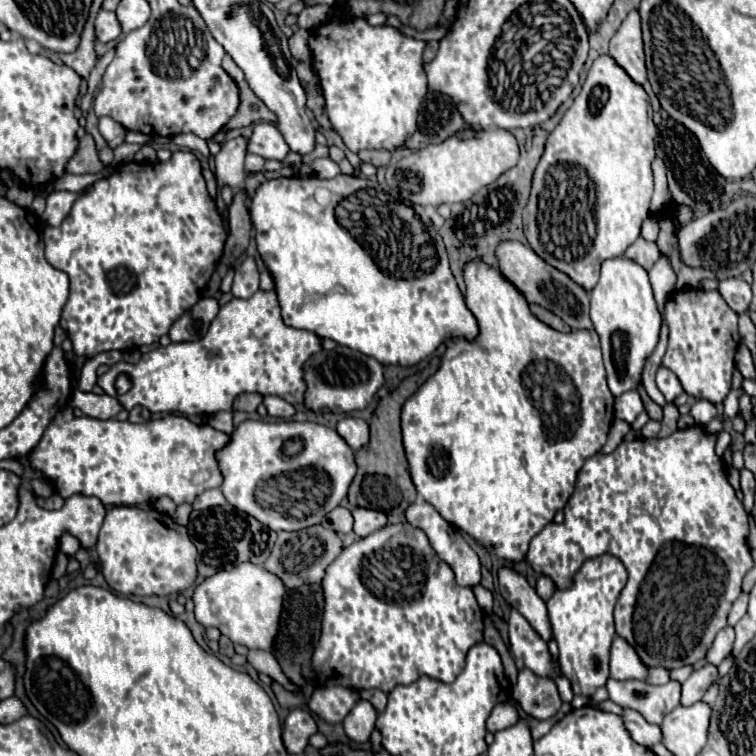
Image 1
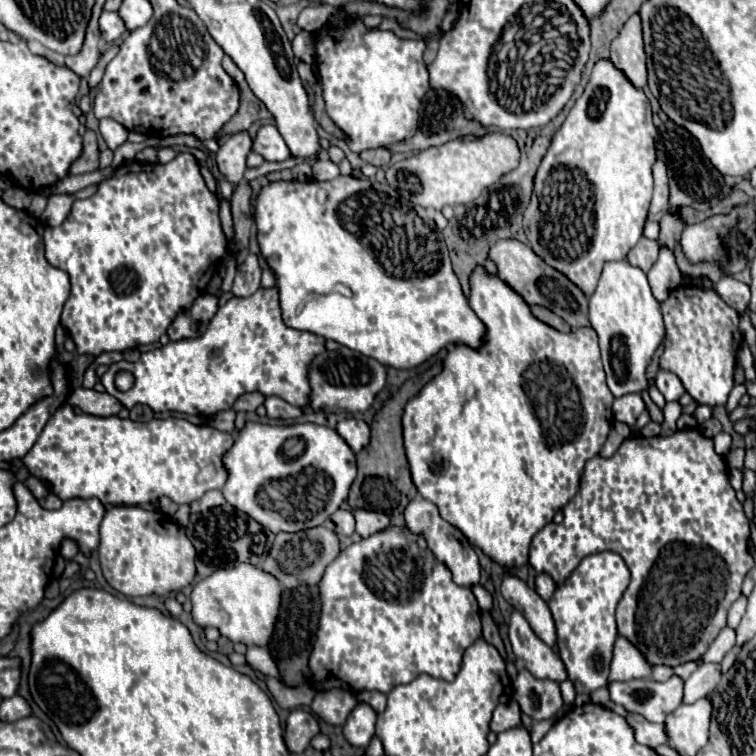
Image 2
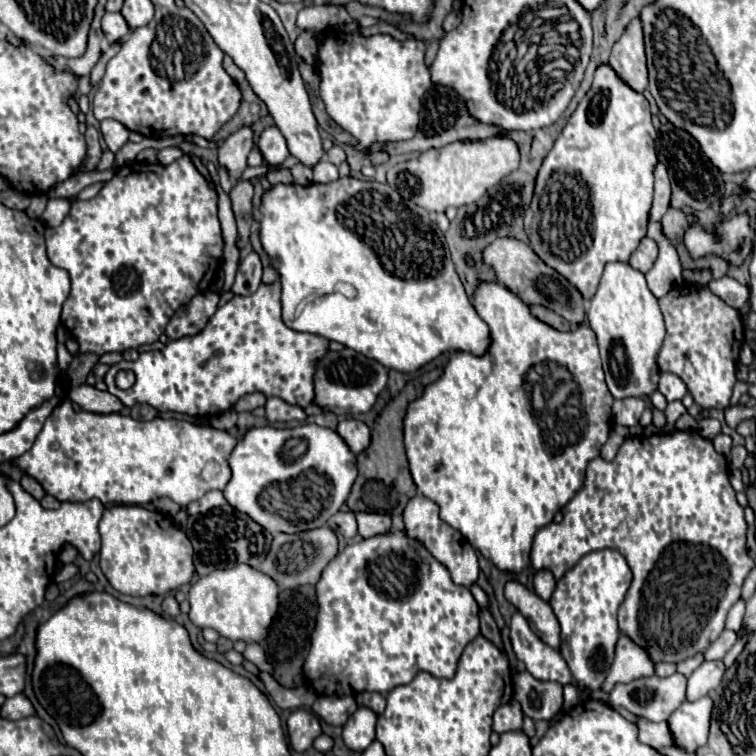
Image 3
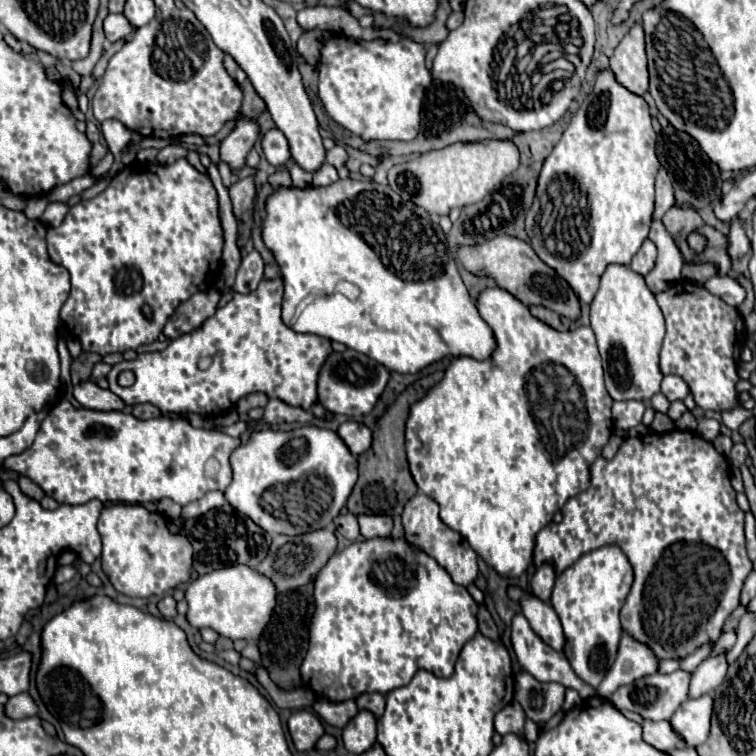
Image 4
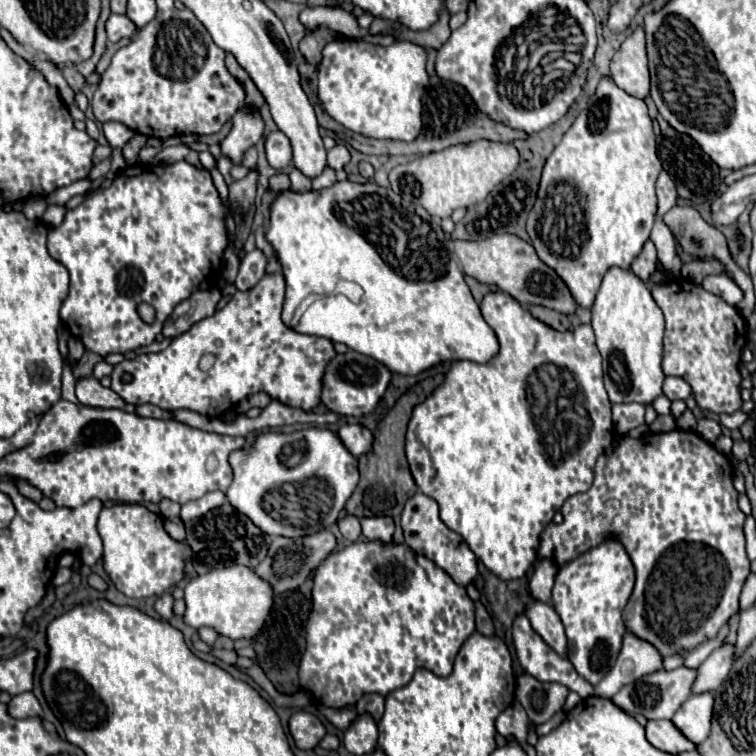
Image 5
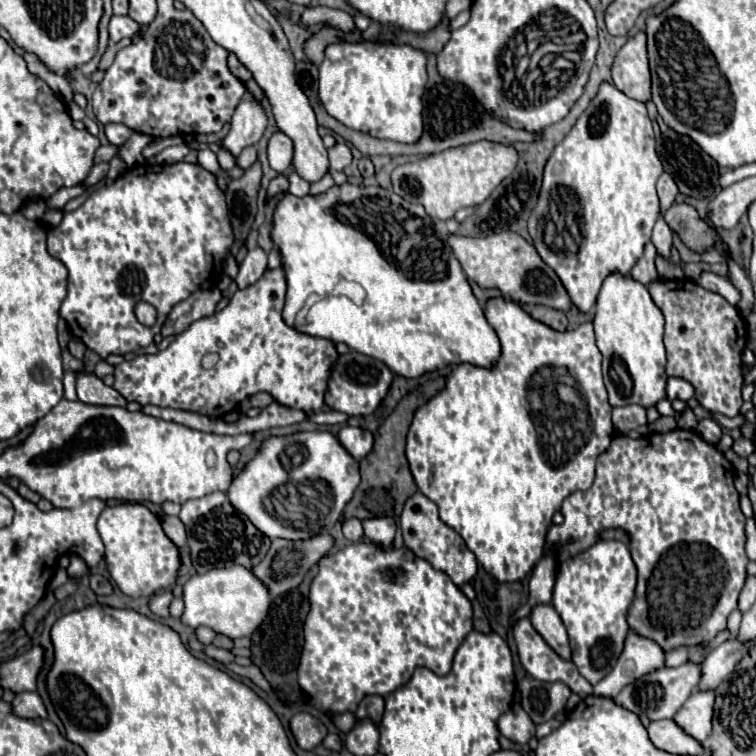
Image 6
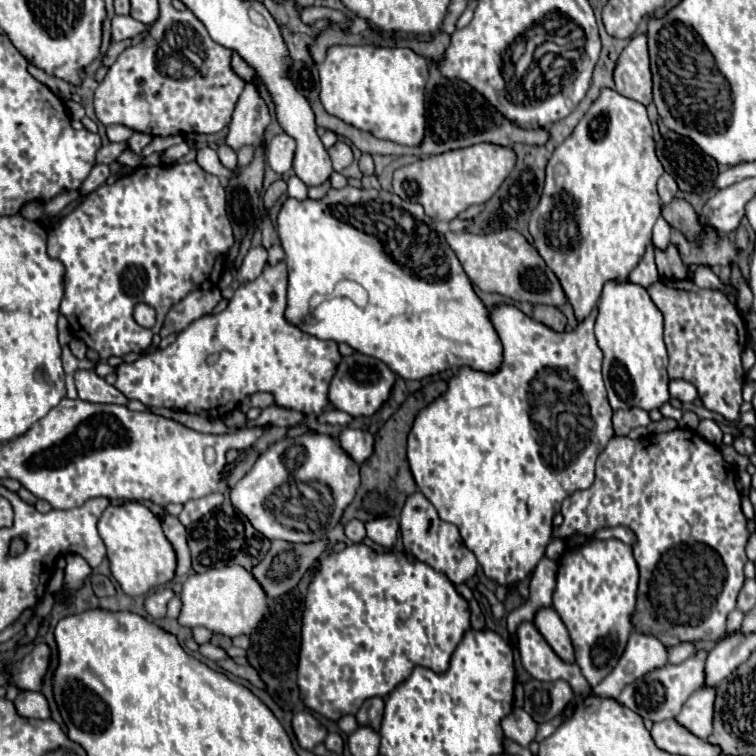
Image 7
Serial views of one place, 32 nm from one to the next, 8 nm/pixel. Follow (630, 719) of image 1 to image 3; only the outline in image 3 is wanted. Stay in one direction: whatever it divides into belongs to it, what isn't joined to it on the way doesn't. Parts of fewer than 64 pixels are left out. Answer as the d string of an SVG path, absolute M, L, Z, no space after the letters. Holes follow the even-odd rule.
M638 718L634 724L638 726L638 740L642 744L648 744L652 748L672 746L672 736L666 722L650 722L650 720Z

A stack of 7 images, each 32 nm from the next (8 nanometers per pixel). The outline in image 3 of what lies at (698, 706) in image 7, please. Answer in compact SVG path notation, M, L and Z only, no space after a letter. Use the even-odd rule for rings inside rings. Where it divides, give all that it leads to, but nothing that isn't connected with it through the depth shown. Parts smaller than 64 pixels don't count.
M704 696L696 702L682 702L668 718L668 728L676 746L686 752L696 752L708 740L708 726L712 714L712 700Z

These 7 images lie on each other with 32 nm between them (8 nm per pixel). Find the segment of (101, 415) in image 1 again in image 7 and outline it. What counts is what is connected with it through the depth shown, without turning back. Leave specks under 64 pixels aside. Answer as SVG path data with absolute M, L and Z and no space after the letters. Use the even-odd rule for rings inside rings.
M78 370L74 374L78 398L94 404L128 404L126 396L118 392L114 386L106 384L94 370Z

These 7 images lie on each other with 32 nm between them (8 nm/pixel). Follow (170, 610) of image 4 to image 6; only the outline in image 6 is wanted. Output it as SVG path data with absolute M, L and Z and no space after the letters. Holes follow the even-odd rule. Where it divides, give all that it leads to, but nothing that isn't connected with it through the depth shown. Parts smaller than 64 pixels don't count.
M164 590L154 596L154 600L150 602L150 610L160 618L168 618L170 616L170 602L172 602L172 592Z

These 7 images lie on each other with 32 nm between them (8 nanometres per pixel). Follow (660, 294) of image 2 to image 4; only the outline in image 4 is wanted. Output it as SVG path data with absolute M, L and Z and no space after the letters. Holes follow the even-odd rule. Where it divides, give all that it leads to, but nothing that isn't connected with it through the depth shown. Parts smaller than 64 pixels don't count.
M660 220L652 222L648 238L658 248L658 260L654 264L654 270L646 276L648 288L656 294L656 292L664 292L664 288L668 288L668 284L674 284L676 280L682 278L680 270L682 270L684 262L682 262L682 256L676 248L674 240L670 238L670 234L666 232L666 228Z

